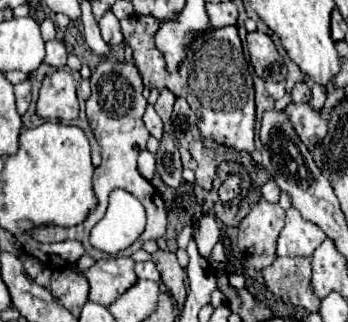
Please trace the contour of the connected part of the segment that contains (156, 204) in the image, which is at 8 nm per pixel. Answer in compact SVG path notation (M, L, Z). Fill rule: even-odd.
M105 58L93 70L93 74L91 74L91 96L87 100L87 120L89 120L89 126L95 134L97 144L101 146L101 156L103 156L103 162L95 168L95 176L93 176L93 190L95 190L95 196L97 196L97 208L93 208L93 212L89 212L85 222L81 222L73 228L45 226L41 230L35 230L33 232L35 240L39 240L39 242L79 240L85 248L85 254L89 254L91 258L95 258L95 260L108 258L108 254L89 246L89 232L99 222L99 218L103 218L109 194L115 188L123 188L123 190L131 192L147 210L147 228L145 228L143 236L139 236L135 240L135 244L131 248L124 250L124 256L131 256L135 250L139 250L145 240L157 240L157 238L165 236L165 230L167 230L165 202L161 200L161 194L155 192L151 182L145 180L137 170L137 156L139 156L139 152L145 150L147 138L151 136L149 130L143 124L143 112L145 112L147 100L143 98L141 92L143 92L143 82L141 82L141 76L139 76L139 70L135 68L135 64L123 64L123 62Z

